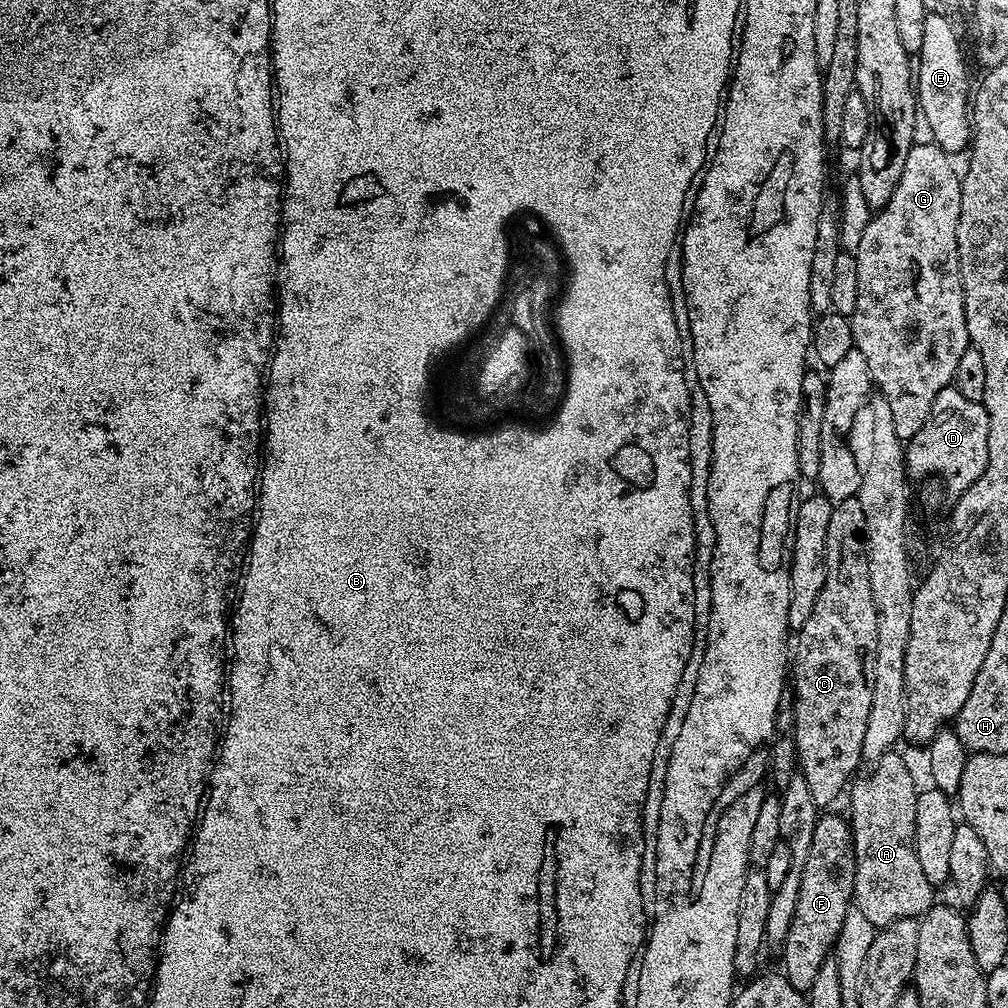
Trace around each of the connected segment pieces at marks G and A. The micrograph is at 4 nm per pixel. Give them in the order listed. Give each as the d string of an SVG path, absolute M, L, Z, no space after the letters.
M913 143L910 154L906 154L906 166L902 170L902 178L898 178L898 186L894 186L894 194L890 194L890 202L879 209L871 217L866 230L863 231L862 242L859 243L856 252L856 269L858 270L858 306L854 306L852 322L852 343L866 358L870 366L872 383L878 389L879 395L890 402L890 415L894 418L894 431L902 442L910 441L918 430L926 422L926 418L932 412L934 398L942 389L949 387L956 379L958 362L962 354L969 348L968 331L966 330L966 314L964 313L964 291L962 290L962 274L960 273L960 259L958 258L958 218L960 217L960 203L962 202L962 190L960 189L961 173L956 172L952 165L953 157L941 150L936 144L918 145Z
M893 750L882 754L868 773L857 775L847 793L852 807L852 845L856 855L854 906L877 930L907 916L919 918L934 903L934 885L922 874L914 854L914 826L918 810L918 787L908 764Z

